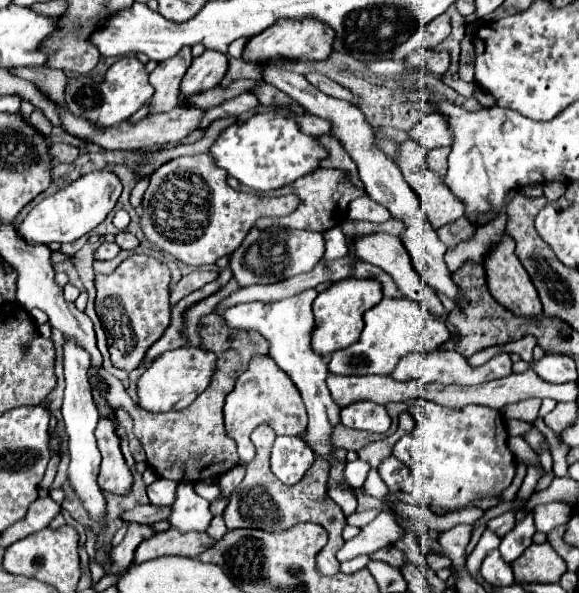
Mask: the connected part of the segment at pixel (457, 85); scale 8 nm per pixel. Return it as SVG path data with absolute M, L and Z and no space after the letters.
M450 80L448 84L450 88L454 88L458 94L466 96L466 98L474 98L474 92L476 92L476 84L474 82L464 82L464 80Z

